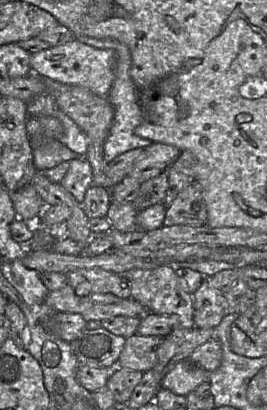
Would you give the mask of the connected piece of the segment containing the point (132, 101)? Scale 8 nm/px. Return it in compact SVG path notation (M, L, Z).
M84 37L79 41L96 48L107 48L117 51L119 55L119 58L117 58L118 64L115 64L115 78L108 95L108 99L114 108L114 117L109 134L104 143L104 160L107 163L110 163L114 158L124 152L136 148L144 148L152 144L150 140L141 138L134 133L134 129L143 122L144 114L140 105L138 91L130 75L131 56L128 47L115 39L109 38L106 38L105 41L98 41L89 37Z

